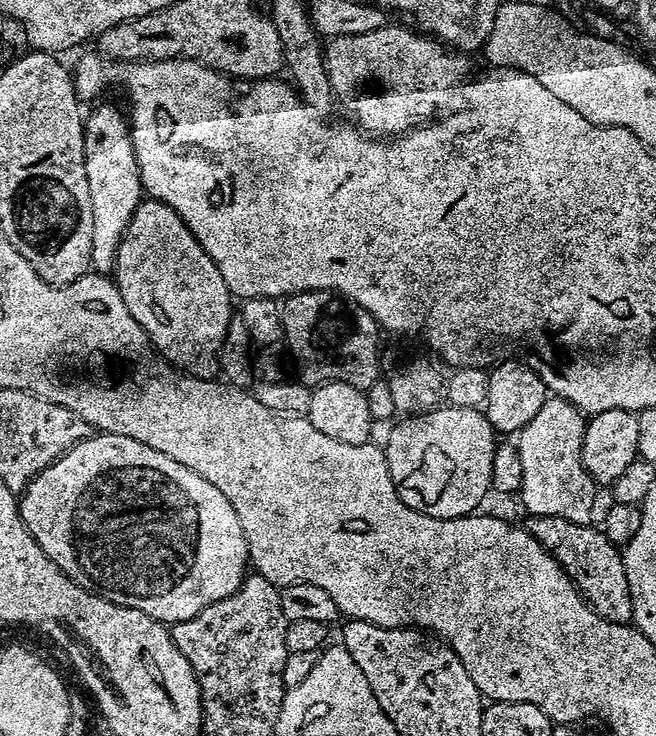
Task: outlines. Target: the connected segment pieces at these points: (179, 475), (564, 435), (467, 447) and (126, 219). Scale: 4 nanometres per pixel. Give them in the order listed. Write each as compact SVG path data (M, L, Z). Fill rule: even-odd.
M113 432L89 434L70 450L66 450L66 454L59 456L50 466L46 466L46 470L42 470L32 477L23 492L18 500L20 516L23 517L25 524L31 529L33 536L45 550L51 549L52 540L61 540L62 543L69 544L73 554L76 555L77 566L94 583L101 584L105 588L101 588L105 593L111 594L127 608L142 610L153 616L155 620L162 621L163 624L171 626L194 618L206 606L234 594L244 582L246 569L250 564L248 539L242 528L242 522L238 518L234 506L226 498L226 494L222 494L222 490L218 490L218 486L214 486L214 482L210 482L202 474L182 466L182 462L174 462L174 458L170 458L164 452L154 450L134 438Z
M549 395L542 402L542 408L538 410L538 414L535 414L534 418L531 418L530 422L526 422L524 428L520 429L518 447L522 458L522 486L518 499L524 503L529 517L553 516L554 518L566 518L575 524L593 523L592 511L596 508L598 485L582 462L582 438L585 423L585 413L579 408L575 408L568 400L560 396Z
M448 404L405 415L392 426L382 447L398 498L434 518L453 520L473 515L494 484L492 467L498 433L485 413L480 408Z
M108 104L87 113L84 121L84 165L86 182L90 182L90 210L94 214L92 268L97 273L108 274L116 267L120 239L142 199L138 158L134 154L130 125Z

